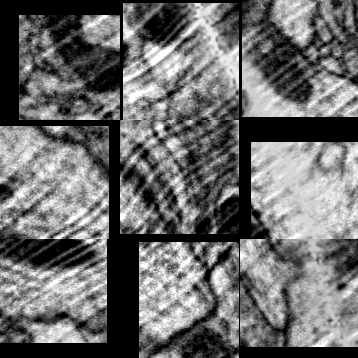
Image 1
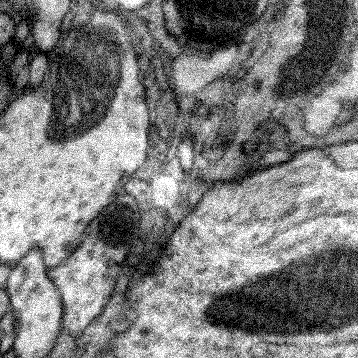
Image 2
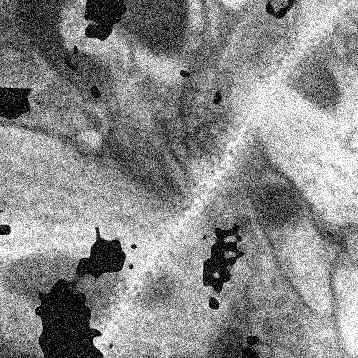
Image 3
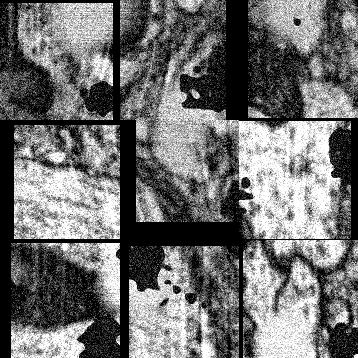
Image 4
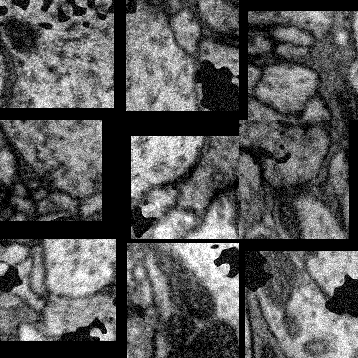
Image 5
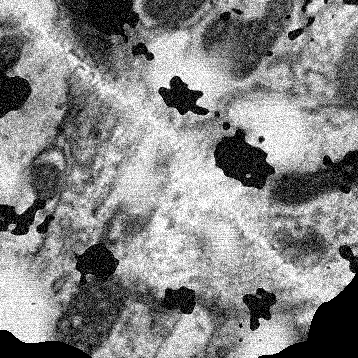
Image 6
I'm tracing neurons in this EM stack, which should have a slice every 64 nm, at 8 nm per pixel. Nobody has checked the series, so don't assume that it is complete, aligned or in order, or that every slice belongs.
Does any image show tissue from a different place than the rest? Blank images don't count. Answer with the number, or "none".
5

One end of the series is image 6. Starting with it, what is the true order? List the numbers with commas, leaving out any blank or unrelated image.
6, 1, 3, 4, 2

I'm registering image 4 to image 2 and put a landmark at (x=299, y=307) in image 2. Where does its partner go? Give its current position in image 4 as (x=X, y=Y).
(x=34, y=299)

